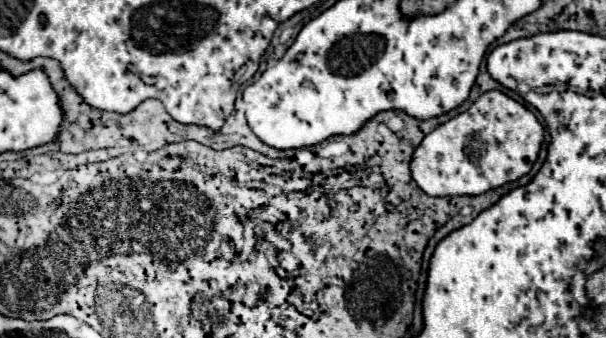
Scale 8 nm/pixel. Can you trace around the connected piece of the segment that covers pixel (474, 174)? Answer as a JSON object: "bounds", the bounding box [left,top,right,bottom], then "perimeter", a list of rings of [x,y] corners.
{"bounds":[412,90,544,196],"perimeter":[[[490,90],[466,112],[424,136],[412,154],[412,178],[428,196],[476,196],[528,174],[542,140],[544,128],[526,106],[500,90]]]}

